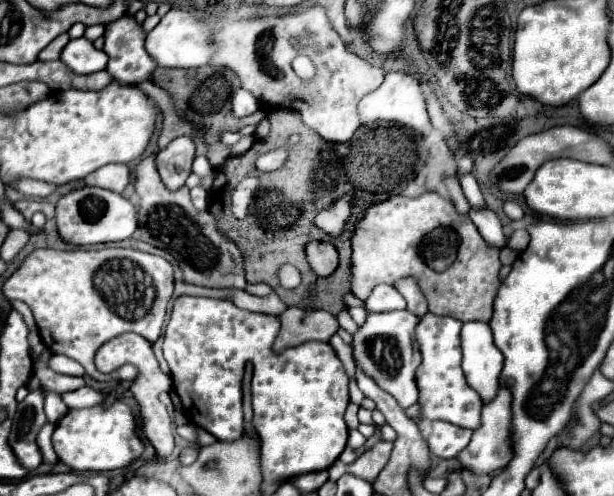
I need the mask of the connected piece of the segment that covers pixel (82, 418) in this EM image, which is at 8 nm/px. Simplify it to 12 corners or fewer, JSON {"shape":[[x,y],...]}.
{"shape":[[69,409],[53,449],[73,471],[121,469],[145,441],[133,411]]}

